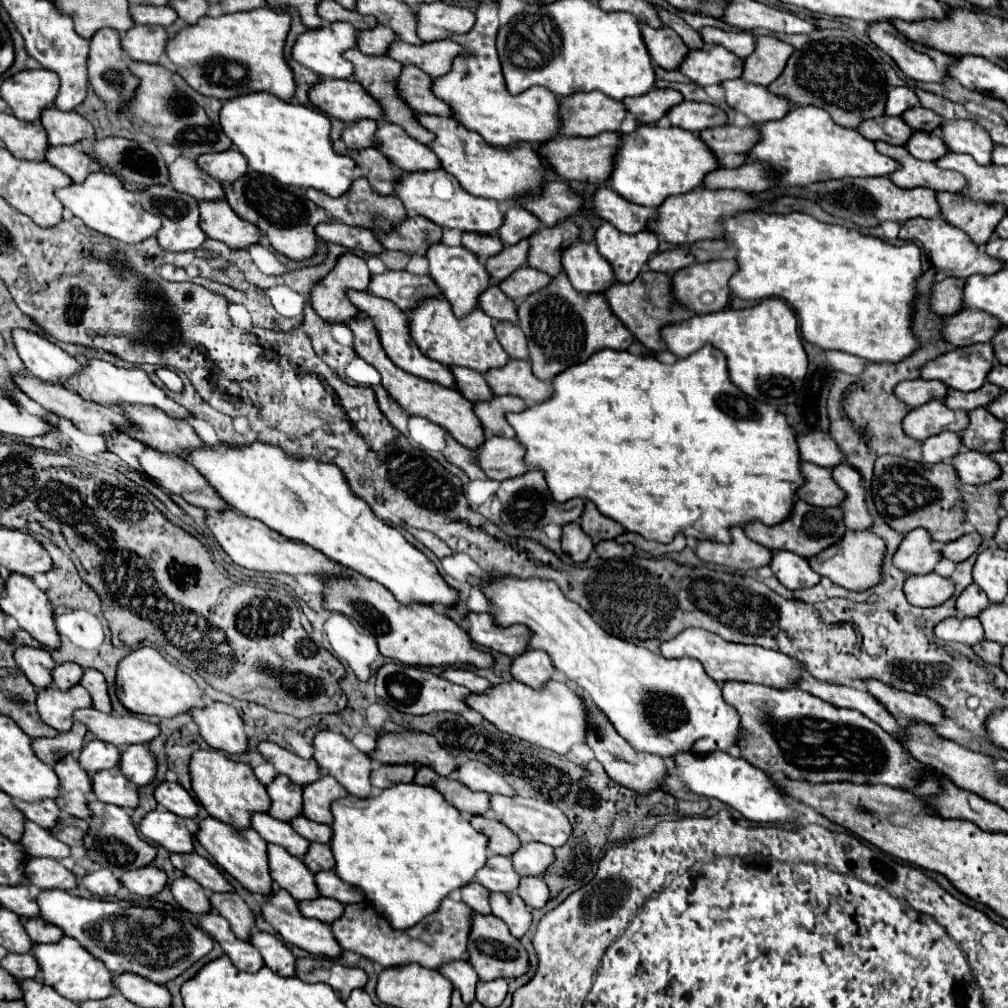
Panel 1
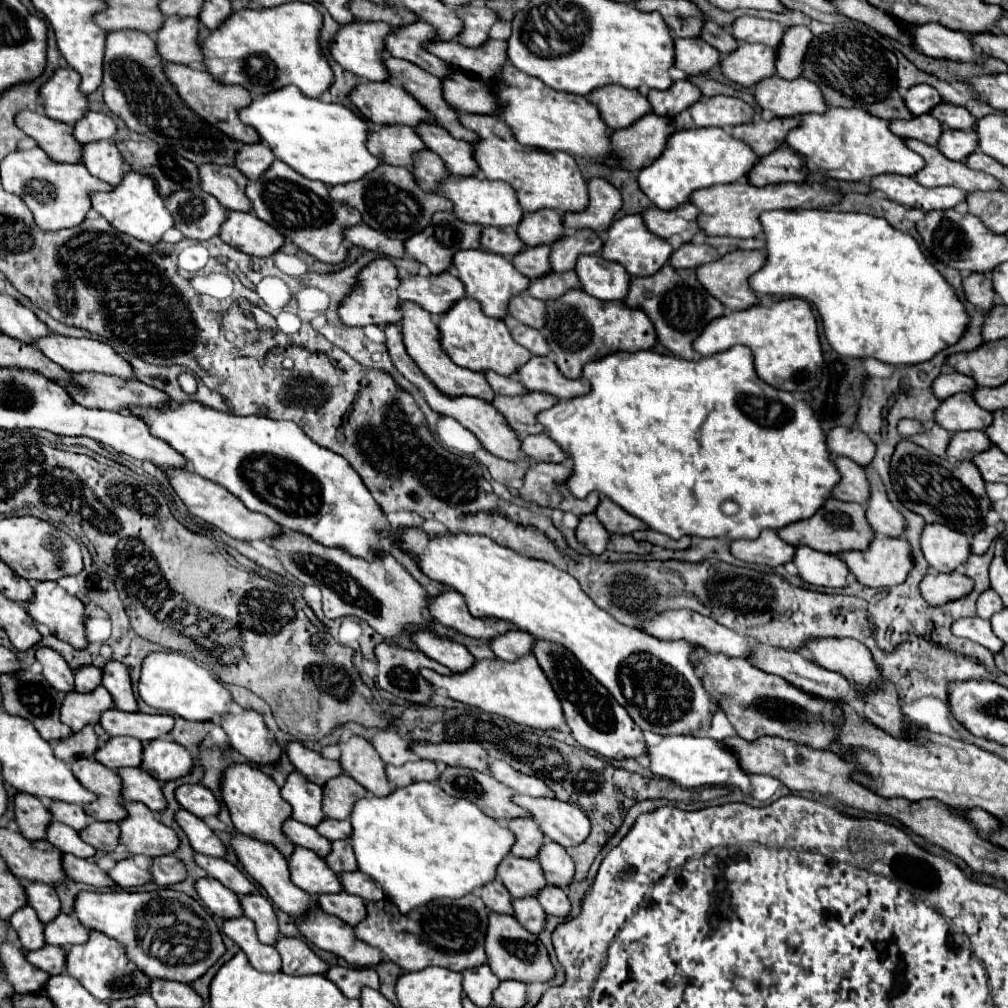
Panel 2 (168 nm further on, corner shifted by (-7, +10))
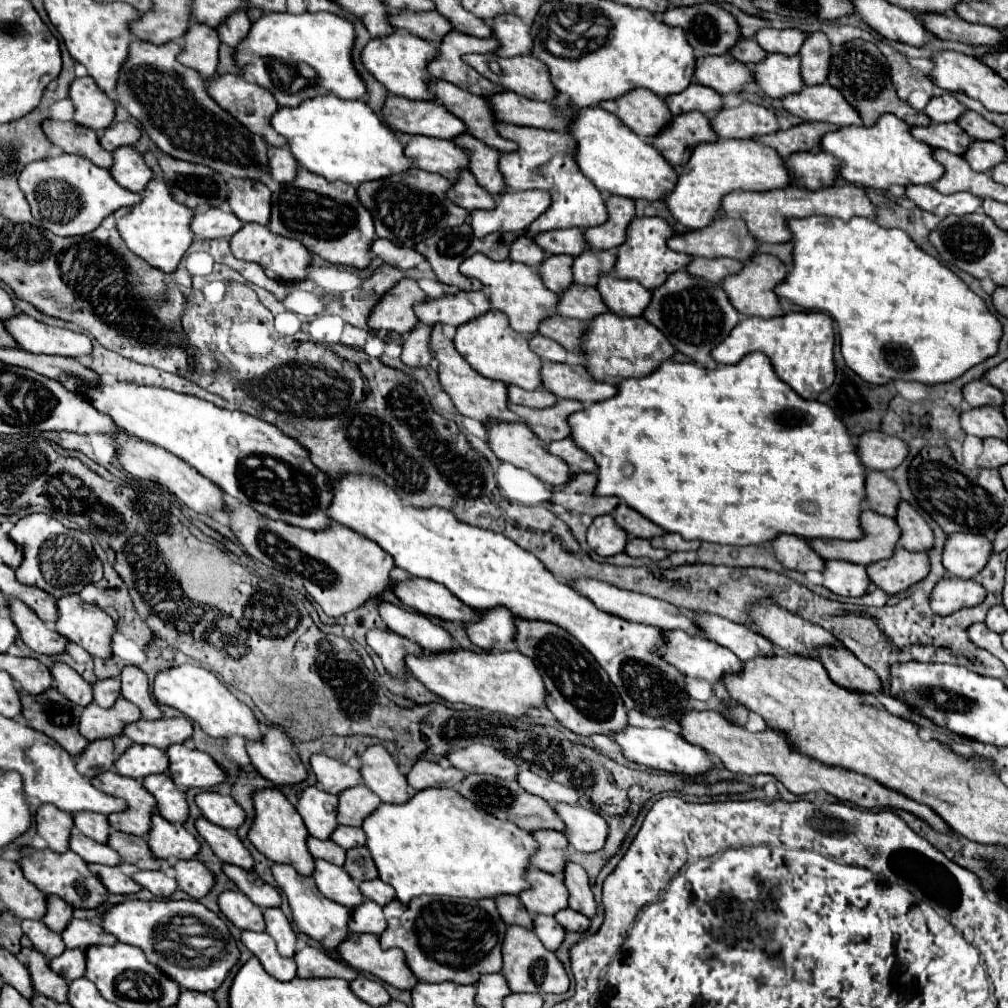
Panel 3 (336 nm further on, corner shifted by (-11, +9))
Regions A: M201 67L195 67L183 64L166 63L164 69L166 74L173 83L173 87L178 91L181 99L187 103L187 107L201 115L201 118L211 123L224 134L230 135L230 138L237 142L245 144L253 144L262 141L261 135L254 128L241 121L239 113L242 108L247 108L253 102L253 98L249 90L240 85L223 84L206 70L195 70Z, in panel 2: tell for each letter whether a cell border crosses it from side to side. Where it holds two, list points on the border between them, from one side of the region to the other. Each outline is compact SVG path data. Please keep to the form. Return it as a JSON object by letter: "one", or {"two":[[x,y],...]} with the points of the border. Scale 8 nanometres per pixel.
{"A":"one"}

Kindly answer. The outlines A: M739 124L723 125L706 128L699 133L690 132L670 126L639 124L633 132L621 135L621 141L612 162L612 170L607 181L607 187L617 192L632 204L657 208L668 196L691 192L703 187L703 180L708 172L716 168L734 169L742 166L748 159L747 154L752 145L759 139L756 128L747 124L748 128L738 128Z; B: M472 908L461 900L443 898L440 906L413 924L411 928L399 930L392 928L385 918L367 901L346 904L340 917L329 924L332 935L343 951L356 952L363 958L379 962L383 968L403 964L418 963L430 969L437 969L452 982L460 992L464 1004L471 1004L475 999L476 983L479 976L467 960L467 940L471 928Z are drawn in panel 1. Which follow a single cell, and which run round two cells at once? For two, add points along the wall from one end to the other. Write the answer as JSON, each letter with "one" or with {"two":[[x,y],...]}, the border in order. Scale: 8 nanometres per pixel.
{"A":{"two":[[698,133],[699,139],[711,151],[719,166]]},"B":{"two":[[466,961],[464,959],[451,959],[442,963],[437,969]]}}

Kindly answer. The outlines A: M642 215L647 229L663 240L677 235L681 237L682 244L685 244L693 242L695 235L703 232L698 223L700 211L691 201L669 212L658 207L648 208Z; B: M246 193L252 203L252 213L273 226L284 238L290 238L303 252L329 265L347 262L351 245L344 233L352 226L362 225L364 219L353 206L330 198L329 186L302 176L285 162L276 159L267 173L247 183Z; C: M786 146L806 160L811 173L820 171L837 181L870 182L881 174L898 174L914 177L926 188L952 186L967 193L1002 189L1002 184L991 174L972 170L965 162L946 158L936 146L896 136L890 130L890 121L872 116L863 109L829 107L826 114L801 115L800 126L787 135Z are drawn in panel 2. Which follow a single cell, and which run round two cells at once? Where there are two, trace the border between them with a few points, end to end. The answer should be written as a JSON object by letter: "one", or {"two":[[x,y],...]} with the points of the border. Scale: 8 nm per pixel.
{"A":"one","B":"one","C":{"two":[[905,139],[905,143],[924,161],[923,167],[913,176]]}}

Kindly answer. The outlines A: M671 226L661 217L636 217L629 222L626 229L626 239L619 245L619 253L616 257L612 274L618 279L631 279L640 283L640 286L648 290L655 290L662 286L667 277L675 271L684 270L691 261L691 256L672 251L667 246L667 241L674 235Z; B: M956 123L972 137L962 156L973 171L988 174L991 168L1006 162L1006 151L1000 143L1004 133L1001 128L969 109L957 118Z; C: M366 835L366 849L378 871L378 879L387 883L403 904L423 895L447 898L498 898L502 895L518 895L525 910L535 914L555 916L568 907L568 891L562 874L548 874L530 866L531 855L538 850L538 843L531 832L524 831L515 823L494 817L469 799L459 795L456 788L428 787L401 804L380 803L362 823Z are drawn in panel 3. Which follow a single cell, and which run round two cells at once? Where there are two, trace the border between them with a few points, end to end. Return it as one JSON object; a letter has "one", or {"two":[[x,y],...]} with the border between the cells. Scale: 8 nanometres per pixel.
{"A":"one","B":{"two":[[972,139],[986,140],[999,141]]},"C":{"two":[[529,866],[525,868],[523,874],[528,887],[521,890],[518,894]]}}

